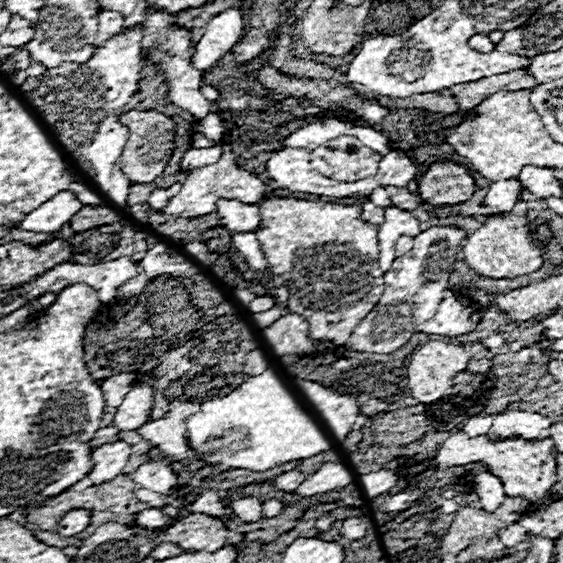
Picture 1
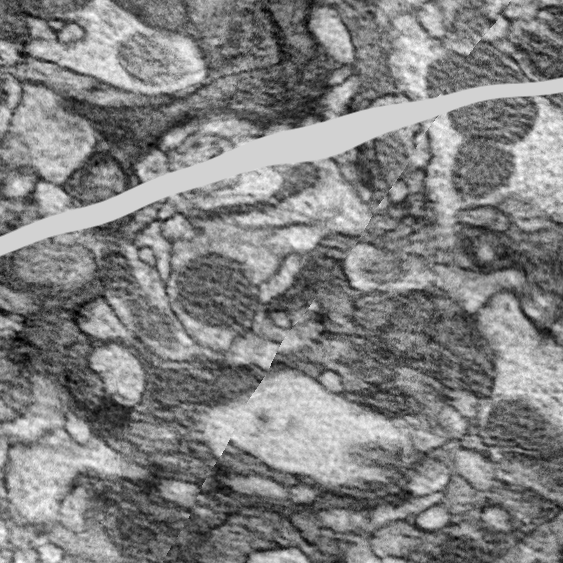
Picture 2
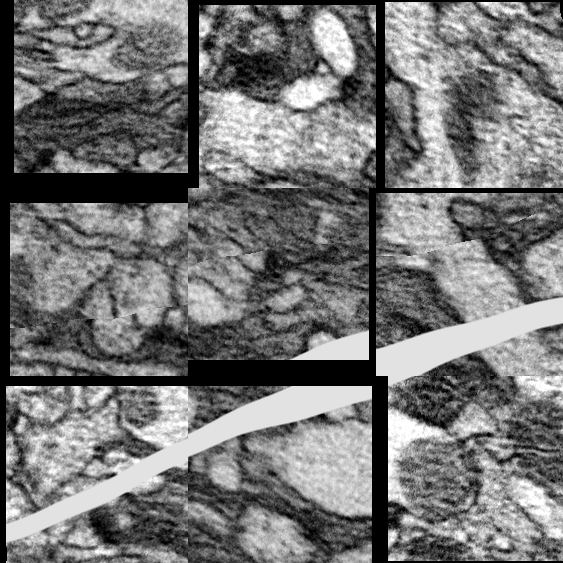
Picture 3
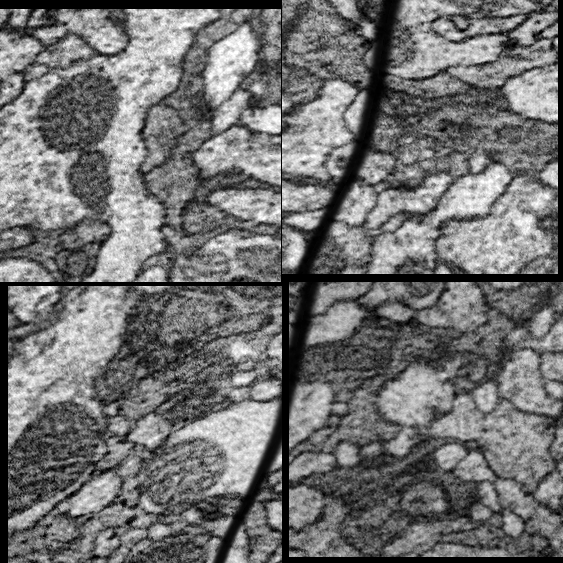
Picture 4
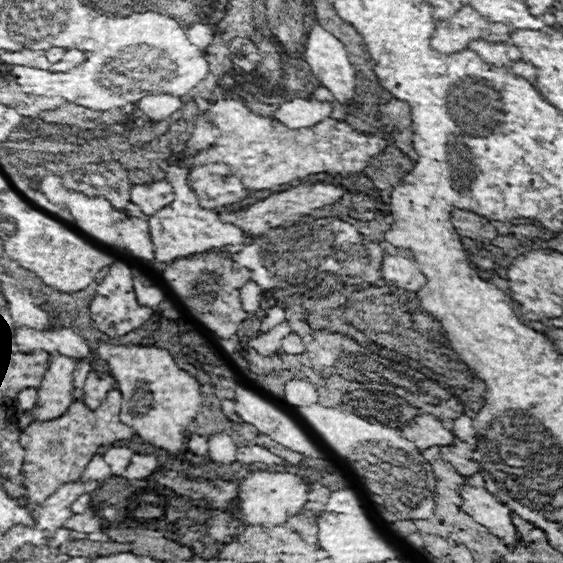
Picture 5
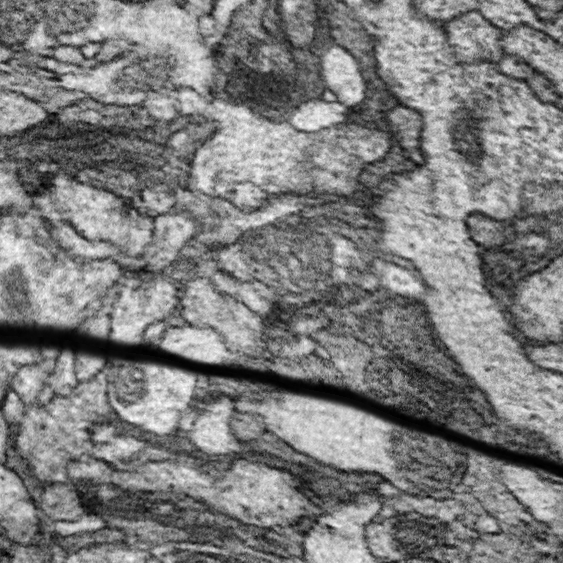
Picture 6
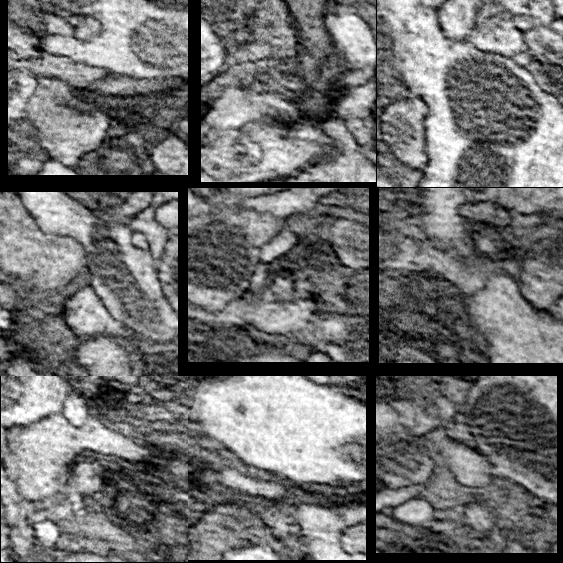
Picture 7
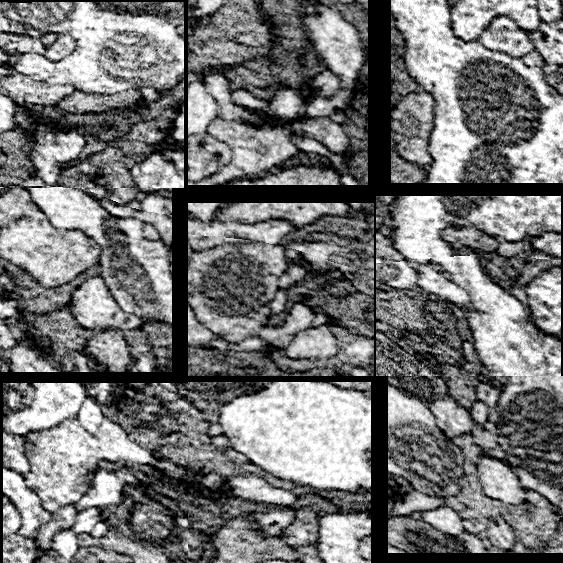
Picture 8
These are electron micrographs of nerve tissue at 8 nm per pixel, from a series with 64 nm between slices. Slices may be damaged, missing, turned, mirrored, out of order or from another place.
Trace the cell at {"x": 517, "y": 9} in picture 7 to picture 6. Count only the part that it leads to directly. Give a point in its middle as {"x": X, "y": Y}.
{"x": 476, "y": 41}

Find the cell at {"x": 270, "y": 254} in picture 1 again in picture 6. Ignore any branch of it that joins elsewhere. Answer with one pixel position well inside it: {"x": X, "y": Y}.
{"x": 243, "y": 331}

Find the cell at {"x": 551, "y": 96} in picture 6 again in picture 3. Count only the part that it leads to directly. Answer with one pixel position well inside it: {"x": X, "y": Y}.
{"x": 529, "y": 72}

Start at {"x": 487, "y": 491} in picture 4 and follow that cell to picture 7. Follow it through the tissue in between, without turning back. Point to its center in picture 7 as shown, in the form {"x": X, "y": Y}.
{"x": 56, "y": 514}

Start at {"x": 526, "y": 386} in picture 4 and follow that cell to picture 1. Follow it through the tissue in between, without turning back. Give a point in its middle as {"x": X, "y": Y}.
{"x": 509, "y": 423}

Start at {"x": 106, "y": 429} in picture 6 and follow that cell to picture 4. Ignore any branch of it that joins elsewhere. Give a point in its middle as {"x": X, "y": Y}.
{"x": 448, "y": 455}

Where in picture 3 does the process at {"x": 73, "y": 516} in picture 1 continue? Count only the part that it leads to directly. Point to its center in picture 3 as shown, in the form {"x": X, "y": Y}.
{"x": 502, "y": 542}

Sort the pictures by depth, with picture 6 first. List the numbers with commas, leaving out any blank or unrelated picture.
6, 3, 5, 4, 8, 7, 2, 1

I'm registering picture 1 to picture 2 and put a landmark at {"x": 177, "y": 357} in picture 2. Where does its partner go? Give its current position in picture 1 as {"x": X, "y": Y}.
{"x": 372, "y": 348}

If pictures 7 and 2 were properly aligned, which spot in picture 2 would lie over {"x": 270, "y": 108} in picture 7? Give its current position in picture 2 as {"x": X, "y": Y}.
{"x": 249, "y": 113}

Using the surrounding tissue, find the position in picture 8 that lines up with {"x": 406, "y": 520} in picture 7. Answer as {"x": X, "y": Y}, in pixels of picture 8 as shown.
{"x": 434, "y": 526}

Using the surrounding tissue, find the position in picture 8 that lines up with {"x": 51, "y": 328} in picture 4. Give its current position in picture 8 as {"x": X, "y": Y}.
{"x": 537, "y": 333}

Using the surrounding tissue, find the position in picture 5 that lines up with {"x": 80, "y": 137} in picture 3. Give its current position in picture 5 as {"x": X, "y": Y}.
{"x": 68, "y": 164}

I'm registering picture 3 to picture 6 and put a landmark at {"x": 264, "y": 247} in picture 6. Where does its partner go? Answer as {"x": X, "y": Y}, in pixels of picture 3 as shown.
{"x": 239, "y": 207}

